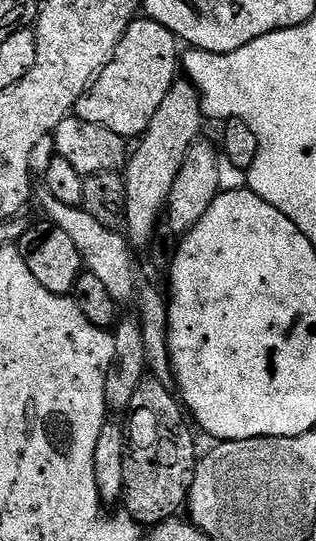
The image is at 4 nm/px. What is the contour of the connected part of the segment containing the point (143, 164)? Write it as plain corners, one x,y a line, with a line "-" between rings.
178,79
166,91
166,99
162,99
162,107
154,111
154,119
150,119
150,127
139,138
137,149
131,150
126,161
126,237
133,246
151,246
157,228
161,224
168,207
168,196
174,187
174,179
178,179
178,171
182,171
182,163
188,154
188,148
201,140
200,128
206,124
204,112
200,110
200,93
191,81

